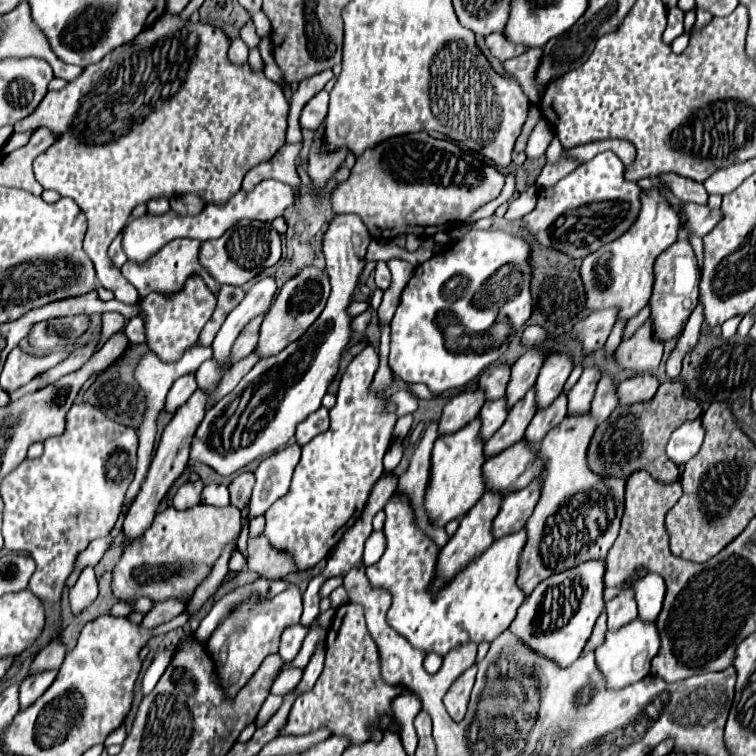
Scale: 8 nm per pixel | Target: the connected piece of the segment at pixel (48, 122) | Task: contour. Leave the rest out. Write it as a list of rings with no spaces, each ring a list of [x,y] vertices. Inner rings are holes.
[[[163,13],[151,27],[141,31],[133,43],[125,43],[105,55],[103,61],[85,67],[85,71],[75,81],[67,83],[65,89],[49,91],[41,105],[13,127],[15,131],[35,131],[47,127],[57,135],[57,141],[33,161],[35,179],[43,189],[53,189],[59,195],[67,195],[77,203],[81,201],[79,205],[85,205],[81,209],[87,215],[89,229],[83,249],[95,263],[99,283],[111,289],[115,299],[125,305],[135,305],[139,301],[139,293],[121,277],[121,271],[111,265],[107,251],[111,241],[127,225],[131,211],[149,199],[171,199],[189,193],[201,197],[207,205],[221,205],[241,189],[241,181],[247,171],[263,161],[269,161],[285,143],[289,103],[281,87],[269,81],[263,71],[251,71],[247,63],[243,67],[229,63],[227,49],[229,39],[221,29],[203,23],[191,25],[177,15]],[[101,75],[103,103],[97,91]],[[145,107],[149,111],[153,107],[153,115],[141,113]],[[83,189],[89,191],[87,199],[81,197]]]

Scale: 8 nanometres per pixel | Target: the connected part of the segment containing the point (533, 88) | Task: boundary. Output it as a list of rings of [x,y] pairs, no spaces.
[[[527,49],[525,53],[521,53],[519,57],[513,57],[509,61],[503,63],[503,69],[509,77],[517,79],[521,87],[525,87],[525,93],[529,95],[529,99],[537,105],[541,99],[541,93],[543,93],[543,87],[537,87],[535,81],[533,81],[533,75],[537,71],[537,65],[539,65],[539,59],[541,59],[541,49]]]

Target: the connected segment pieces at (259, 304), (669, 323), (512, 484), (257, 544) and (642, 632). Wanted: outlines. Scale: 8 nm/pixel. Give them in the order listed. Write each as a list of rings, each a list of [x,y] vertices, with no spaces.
[[[263,277],[259,279],[245,295],[245,299],[227,315],[223,327],[219,329],[215,341],[213,341],[213,357],[219,363],[227,361],[227,355],[231,351],[233,341],[241,333],[241,329],[257,315],[265,313],[271,307],[271,301],[275,297],[277,283],[275,277]]]
[[[677,239],[667,251],[661,253],[655,261],[655,285],[653,285],[653,295],[649,299],[651,307],[651,325],[653,325],[653,337],[661,343],[677,337],[689,319],[691,311],[697,305],[697,291],[699,285],[699,267],[697,267],[697,257],[691,249],[691,243],[685,239]]]
[[[519,441],[503,453],[485,461],[485,489],[505,497],[527,487],[539,475],[541,467],[541,461],[537,461],[537,447],[529,447],[525,441]]]
[[[263,535],[249,539],[247,567],[249,567],[249,571],[255,571],[257,575],[261,575],[263,579],[269,579],[269,581],[285,579],[287,573],[295,571],[293,559],[287,553],[277,553],[275,549],[271,549],[271,545],[267,543],[267,539]]]
[[[639,619],[623,625],[617,631],[607,631],[605,643],[595,649],[595,661],[597,669],[601,669],[601,675],[605,677],[607,689],[621,689],[621,685],[631,685],[635,681],[641,681],[651,667],[653,655],[659,651],[659,635],[655,623],[643,623]]]

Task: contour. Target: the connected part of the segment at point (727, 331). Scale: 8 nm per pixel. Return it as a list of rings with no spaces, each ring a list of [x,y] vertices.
[[[739,315],[737,317],[733,317],[729,320],[727,320],[723,325],[721,326],[722,330],[722,336],[724,339],[729,339],[732,337],[738,328],[739,323],[741,322],[741,319],[744,315]]]

